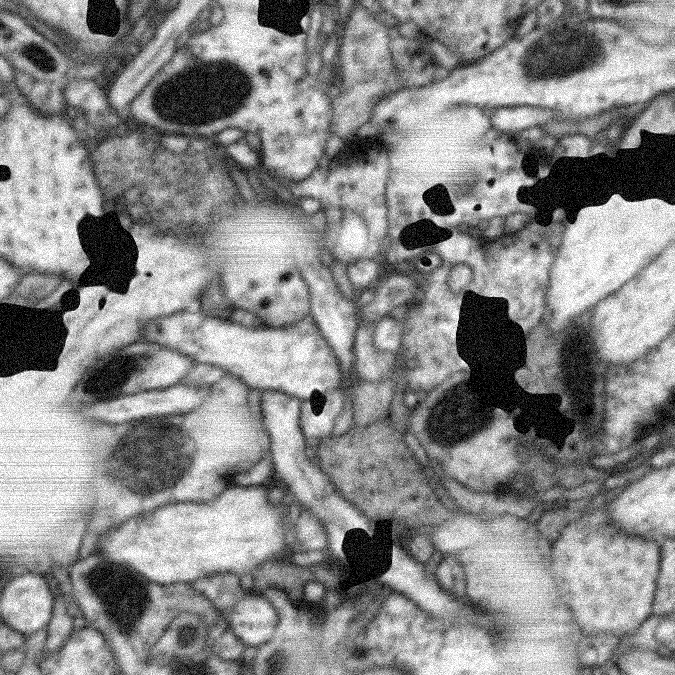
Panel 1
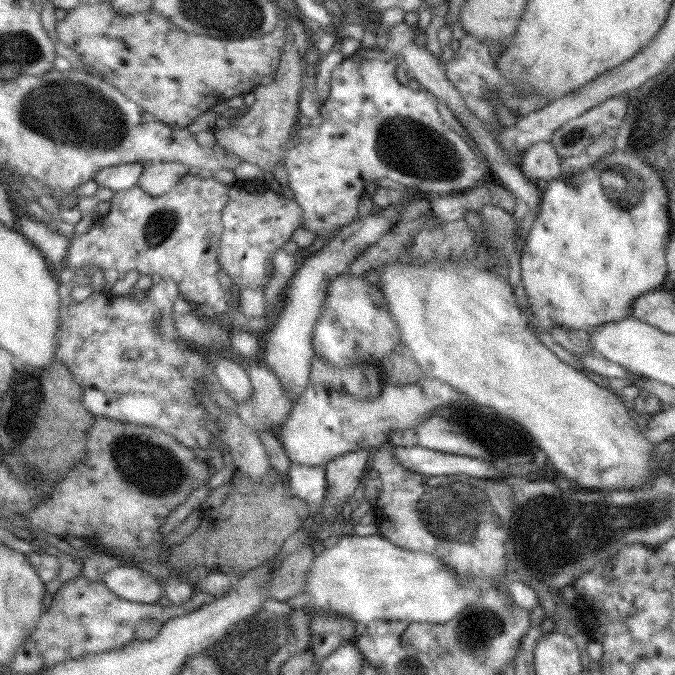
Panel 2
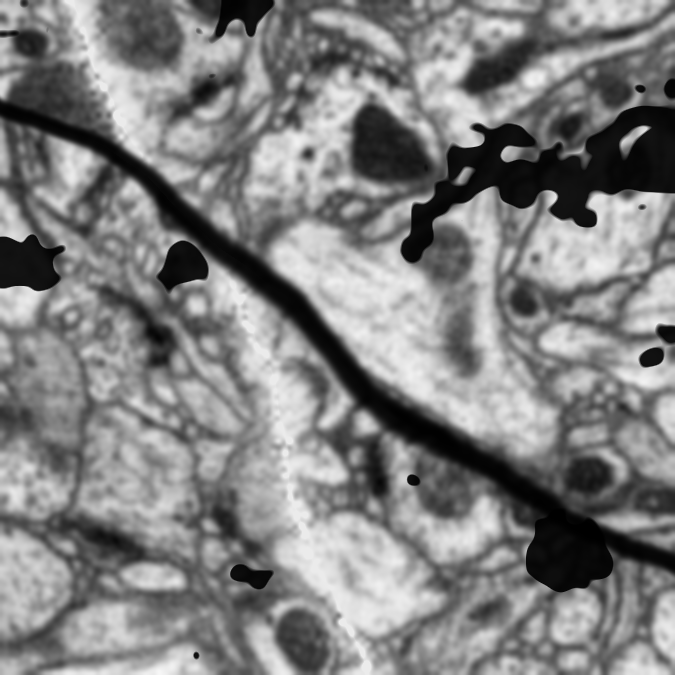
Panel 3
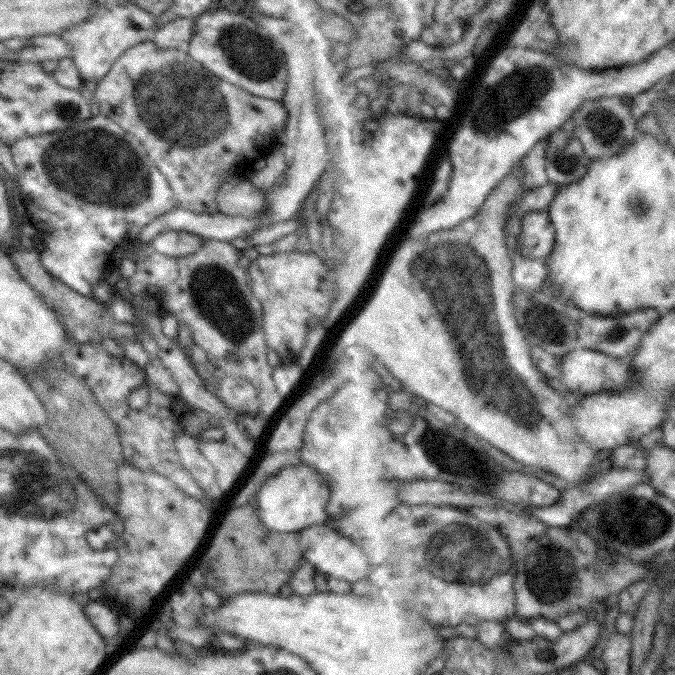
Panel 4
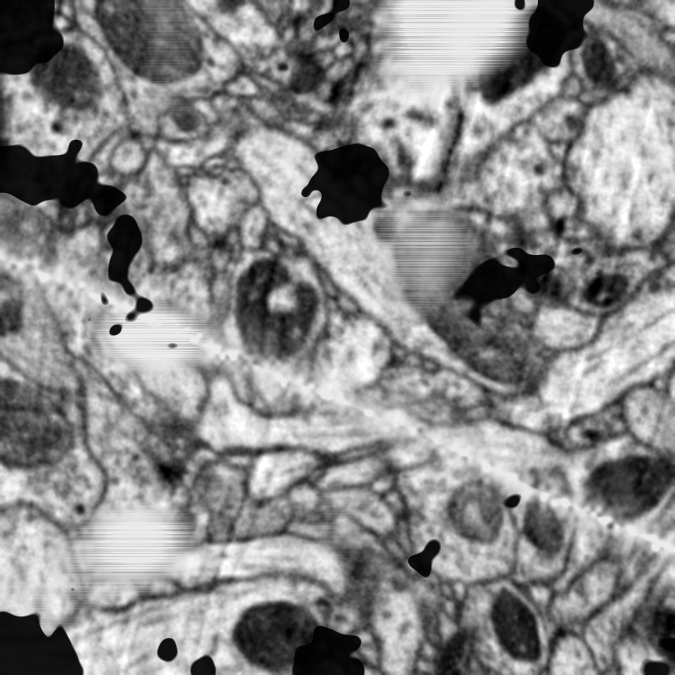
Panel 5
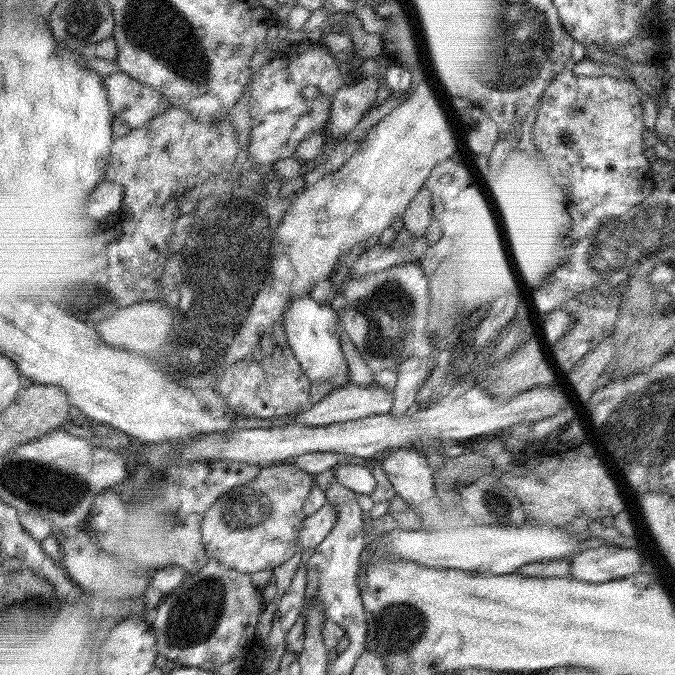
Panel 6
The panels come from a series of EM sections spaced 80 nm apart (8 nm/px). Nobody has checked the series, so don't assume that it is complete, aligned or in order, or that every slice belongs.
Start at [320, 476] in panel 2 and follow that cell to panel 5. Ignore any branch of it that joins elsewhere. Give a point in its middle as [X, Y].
[358, 501]

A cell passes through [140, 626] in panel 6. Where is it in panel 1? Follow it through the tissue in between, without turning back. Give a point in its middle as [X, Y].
[26, 605]

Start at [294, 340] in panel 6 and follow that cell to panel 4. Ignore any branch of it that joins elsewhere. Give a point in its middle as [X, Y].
[345, 438]

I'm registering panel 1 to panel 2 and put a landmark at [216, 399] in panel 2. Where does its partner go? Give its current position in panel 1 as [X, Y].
[409, 345]

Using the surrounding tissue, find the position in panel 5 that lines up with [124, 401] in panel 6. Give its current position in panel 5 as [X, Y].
[563, 400]

